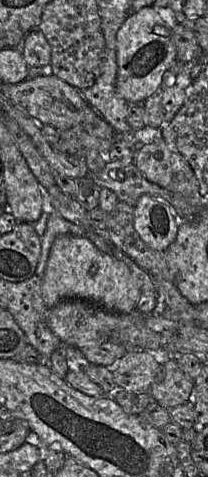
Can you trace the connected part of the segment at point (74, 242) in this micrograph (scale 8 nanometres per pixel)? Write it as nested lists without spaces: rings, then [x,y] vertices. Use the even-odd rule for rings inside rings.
[[[70,234],[58,236],[51,247],[42,283],[43,301],[48,308],[69,298],[91,301],[116,313],[137,311],[141,296],[138,282],[121,260],[100,251],[89,239]]]

